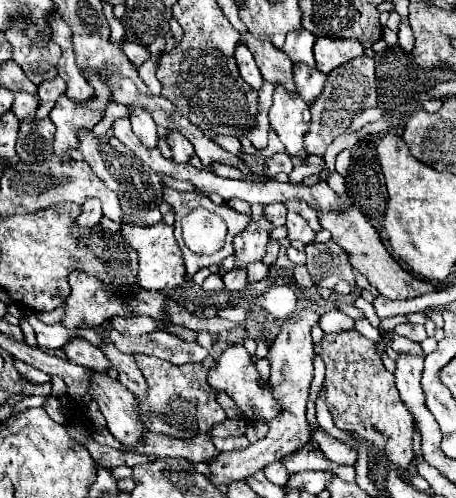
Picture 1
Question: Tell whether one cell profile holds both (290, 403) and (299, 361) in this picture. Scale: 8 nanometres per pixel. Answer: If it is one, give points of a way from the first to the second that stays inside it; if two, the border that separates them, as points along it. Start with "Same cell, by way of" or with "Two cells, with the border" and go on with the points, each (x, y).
Same cell, by way of (296, 382)

